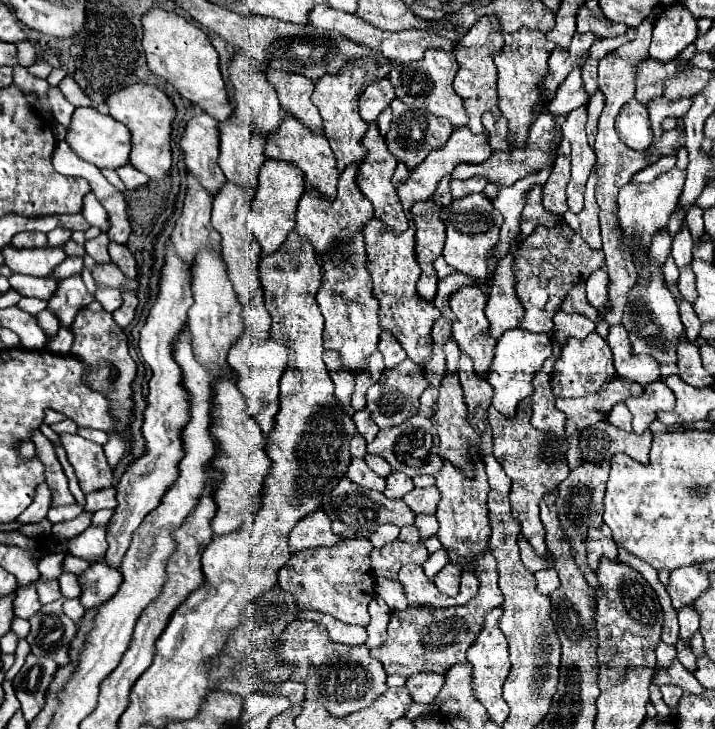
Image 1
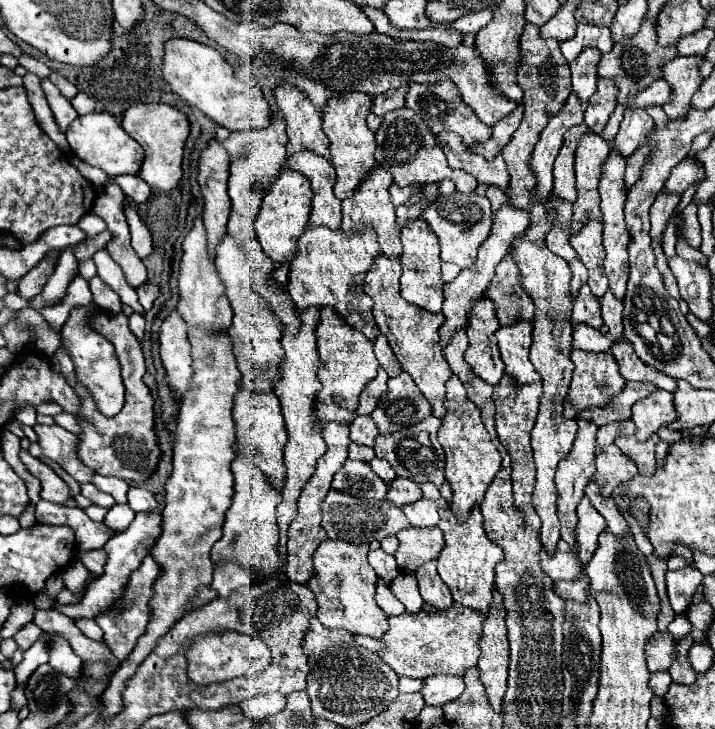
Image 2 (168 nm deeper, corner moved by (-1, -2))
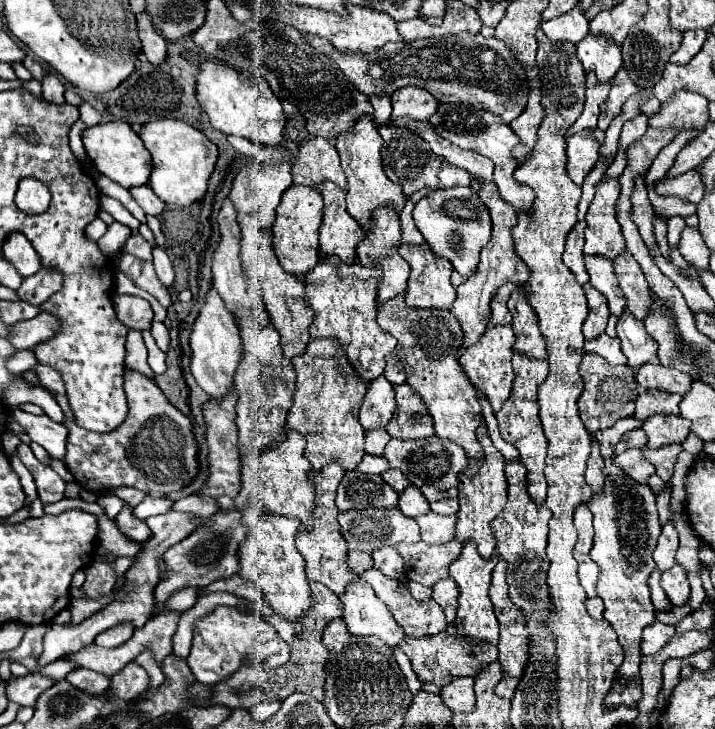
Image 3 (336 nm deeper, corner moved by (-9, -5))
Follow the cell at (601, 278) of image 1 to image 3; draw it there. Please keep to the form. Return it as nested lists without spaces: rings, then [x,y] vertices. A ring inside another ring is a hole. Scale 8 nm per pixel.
[[[625,310],[617,320],[617,338],[621,340],[623,354],[627,356],[631,368],[657,360],[657,342],[645,332],[643,322],[637,320],[629,310]]]

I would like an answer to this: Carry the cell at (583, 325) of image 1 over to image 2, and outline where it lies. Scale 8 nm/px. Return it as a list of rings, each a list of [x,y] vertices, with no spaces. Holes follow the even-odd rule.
[[[575,325],[573,329],[573,347],[583,351],[611,351],[611,339],[599,329],[587,325]]]

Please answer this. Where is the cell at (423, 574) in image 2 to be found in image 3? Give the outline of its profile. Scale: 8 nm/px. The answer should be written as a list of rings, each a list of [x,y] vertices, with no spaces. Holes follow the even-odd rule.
[[[443,578],[433,586],[433,600],[443,606],[447,622],[455,620],[457,614],[457,598],[459,598],[459,590],[455,586],[455,582],[451,578]]]

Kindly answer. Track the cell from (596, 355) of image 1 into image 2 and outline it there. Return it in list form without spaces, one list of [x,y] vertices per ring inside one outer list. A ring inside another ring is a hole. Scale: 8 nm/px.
[[[571,351],[571,361],[575,363],[573,369],[573,381],[569,395],[563,405],[563,415],[567,419],[575,419],[579,411],[585,411],[589,407],[607,407],[607,403],[619,395],[619,391],[625,387],[625,379],[619,373],[619,367],[615,363],[615,357],[611,353],[591,353],[591,351]]]

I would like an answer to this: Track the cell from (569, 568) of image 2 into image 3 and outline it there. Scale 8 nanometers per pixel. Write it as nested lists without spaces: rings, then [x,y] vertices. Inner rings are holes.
[[[579,554],[575,560],[579,562],[579,582],[581,582],[581,586],[585,588],[587,596],[595,596],[595,584],[597,584],[597,578],[599,578],[599,566],[589,556],[583,556],[583,554]]]

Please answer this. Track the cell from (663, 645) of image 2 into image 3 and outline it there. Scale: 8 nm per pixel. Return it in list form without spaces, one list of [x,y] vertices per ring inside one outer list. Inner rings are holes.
[[[655,622],[655,626],[649,626],[647,630],[643,630],[643,642],[641,642],[643,654],[645,656],[659,654],[661,648],[673,638],[673,634],[675,634],[675,626]]]

